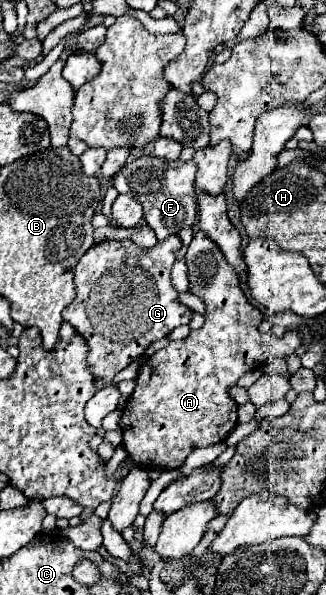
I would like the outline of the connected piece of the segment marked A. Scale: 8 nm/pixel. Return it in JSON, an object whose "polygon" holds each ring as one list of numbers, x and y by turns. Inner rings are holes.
{"polygon":[[203,233,193,237,185,263,189,293,205,303,205,325,191,331,183,341,171,341,141,365,133,379,135,391,121,417,123,447,129,459,147,471,179,469,195,449,225,441,237,425,237,403,231,399,229,389,237,385,243,373,265,367,273,357,295,353,303,341,295,331,287,331,283,337,259,331,261,311,247,301,235,271,231,271,219,247]]}

